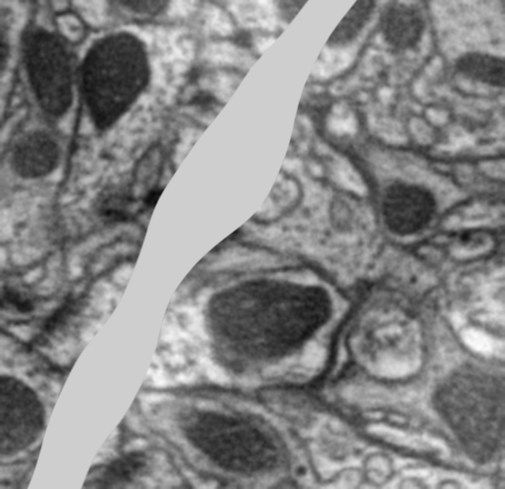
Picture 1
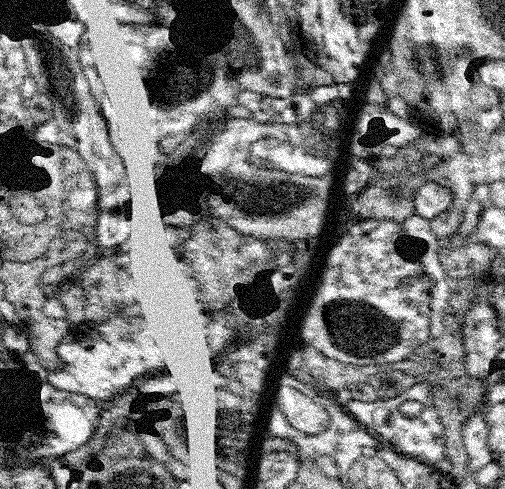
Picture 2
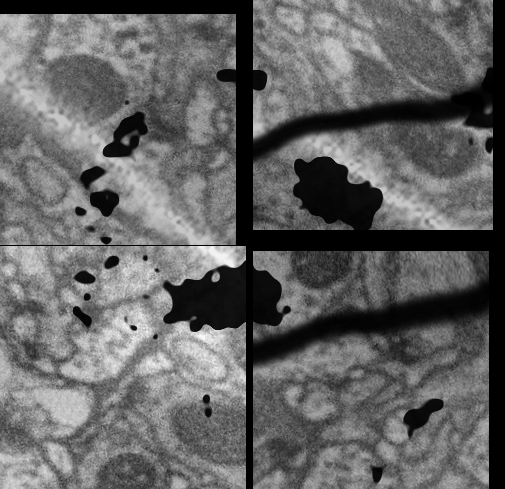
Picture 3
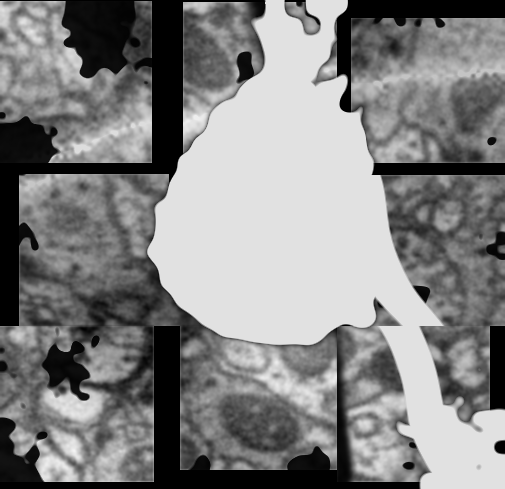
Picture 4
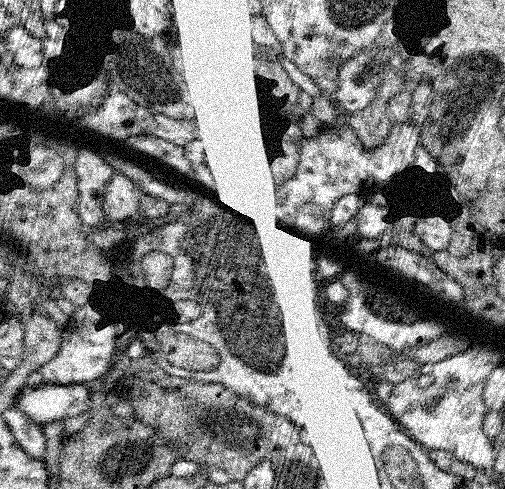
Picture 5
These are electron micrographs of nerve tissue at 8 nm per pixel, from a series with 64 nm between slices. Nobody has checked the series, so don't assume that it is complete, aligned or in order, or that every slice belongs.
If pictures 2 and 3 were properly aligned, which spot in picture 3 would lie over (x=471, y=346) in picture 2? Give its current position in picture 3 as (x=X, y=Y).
(x=192, y=104)

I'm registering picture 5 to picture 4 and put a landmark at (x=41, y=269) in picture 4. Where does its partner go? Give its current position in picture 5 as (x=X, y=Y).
(x=8, y=235)

